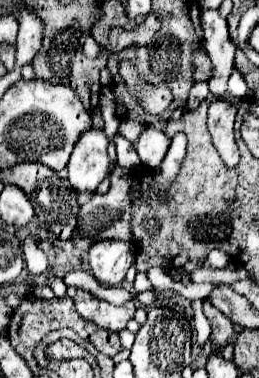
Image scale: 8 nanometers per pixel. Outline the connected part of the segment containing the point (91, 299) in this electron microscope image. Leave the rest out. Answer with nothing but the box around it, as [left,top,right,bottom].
[74,289,134,331]

